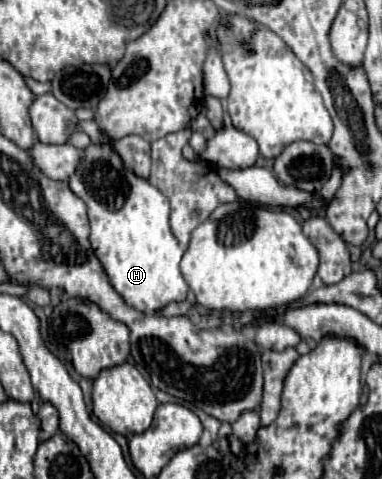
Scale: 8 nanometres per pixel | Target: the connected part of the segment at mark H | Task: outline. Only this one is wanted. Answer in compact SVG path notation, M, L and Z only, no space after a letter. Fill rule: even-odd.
M89 145L83 151L83 161L75 175L69 177L69 187L87 203L87 215L91 223L89 241L99 257L105 273L111 279L115 291L125 299L127 305L135 307L141 313L153 315L159 313L173 301L185 301L189 293L189 285L179 269L179 261L183 257L183 249L179 247L171 227L169 227L169 199L153 187L149 181L137 177L127 171L121 161L117 161L117 153L109 145Z

